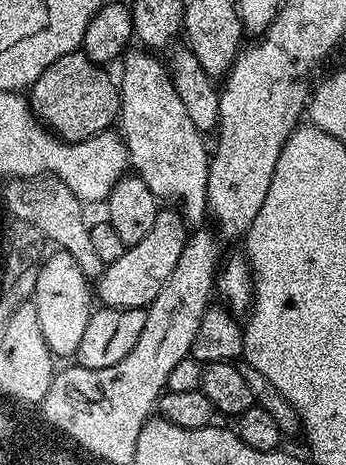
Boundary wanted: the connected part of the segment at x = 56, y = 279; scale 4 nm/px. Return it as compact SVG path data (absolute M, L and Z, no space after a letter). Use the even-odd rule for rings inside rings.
M63 251L49 252L40 261L35 270L37 277L36 291L31 296L31 304L38 311L38 323L42 323L42 339L50 347L53 358L71 358L82 341L82 331L90 323L94 312L94 293L90 288L90 279L78 267L78 263ZM93 301L93 305L92 305Z

